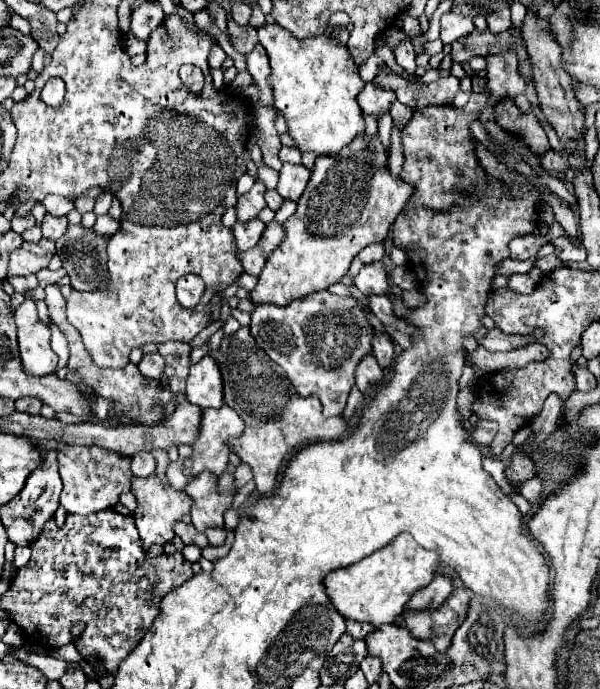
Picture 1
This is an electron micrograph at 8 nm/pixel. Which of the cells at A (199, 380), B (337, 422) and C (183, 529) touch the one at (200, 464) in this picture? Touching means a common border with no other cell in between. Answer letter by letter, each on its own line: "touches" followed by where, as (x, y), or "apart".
A: touches (214, 407)
B: touches (243, 427)
C: apart

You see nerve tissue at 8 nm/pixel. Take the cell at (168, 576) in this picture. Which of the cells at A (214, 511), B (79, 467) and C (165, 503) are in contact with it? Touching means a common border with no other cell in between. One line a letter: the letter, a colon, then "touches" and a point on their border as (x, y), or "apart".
A: apart
B: touches (89, 513)
C: touches (138, 533)

